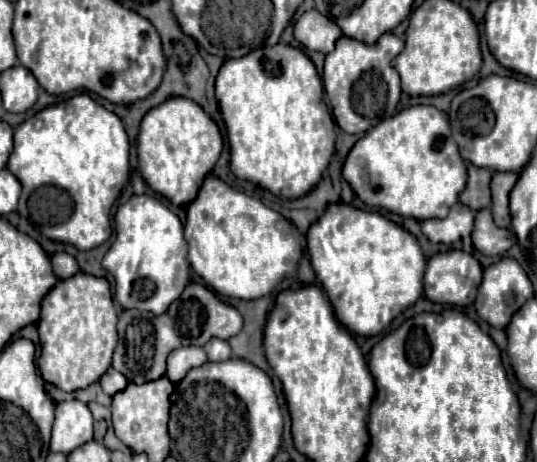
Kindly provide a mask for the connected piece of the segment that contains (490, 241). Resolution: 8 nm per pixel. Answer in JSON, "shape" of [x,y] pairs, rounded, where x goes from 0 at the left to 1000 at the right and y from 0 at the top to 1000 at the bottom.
{"shape":[[[898,452],[886,461],[883,500],[879,500],[879,526],[886,543],[909,556],[924,556],[942,548],[957,530],[957,522],[961,522],[961,509],[953,509],[953,500],[931,496],[920,487],[912,452]]]}

